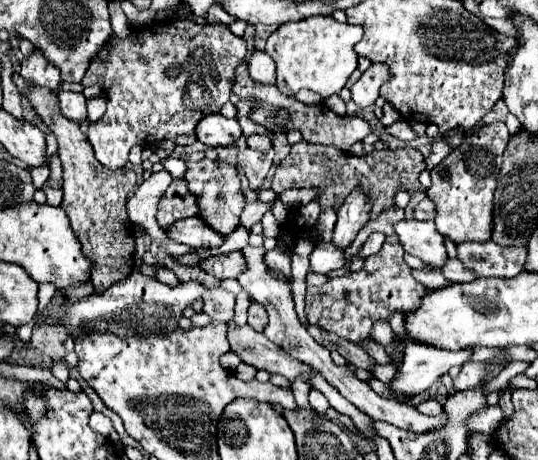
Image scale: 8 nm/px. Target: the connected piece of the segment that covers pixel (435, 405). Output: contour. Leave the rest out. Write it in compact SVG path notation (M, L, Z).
M434 399L426 400L425 402L422 402L422 404L418 404L416 408L418 408L422 414L428 416L436 416L443 411L443 406Z

